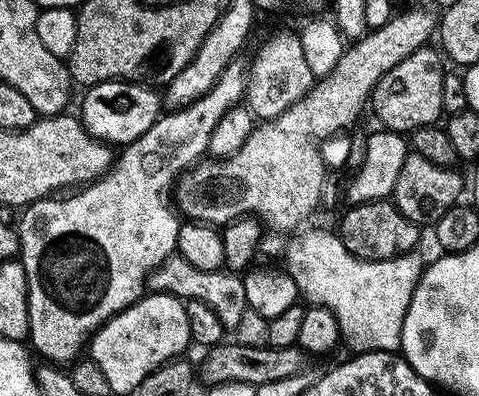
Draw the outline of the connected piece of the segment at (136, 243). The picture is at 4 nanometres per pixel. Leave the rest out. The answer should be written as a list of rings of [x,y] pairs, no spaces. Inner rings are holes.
[[[234,60],[230,66],[227,67],[227,69],[222,72],[222,74],[219,76],[219,80],[216,84],[214,84],[207,93],[202,96],[201,98],[196,98],[190,106],[178,106],[176,108],[170,109],[168,112],[162,113],[161,117],[157,119],[157,122],[155,124],[151,124],[151,128],[147,128],[147,132],[143,132],[143,136],[139,136],[134,140],[134,142],[128,143],[124,147],[125,150],[122,152],[120,151],[119,157],[116,159],[115,166],[116,169],[114,169],[112,172],[105,175],[103,178],[98,178],[96,182],[86,185],[84,188],[78,189],[76,192],[70,193],[73,194],[70,196],[70,198],[61,198],[65,196],[50,196],[47,198],[41,198],[38,200],[38,202],[30,202],[28,206],[24,207],[20,211],[21,214],[21,226],[19,225],[19,261],[21,262],[23,268],[26,270],[26,282],[27,282],[27,288],[29,289],[29,332],[28,332],[28,341],[31,343],[33,341],[32,349],[36,351],[38,350],[39,353],[42,354],[44,361],[49,364],[69,364],[65,362],[69,362],[74,358],[74,360],[80,359],[82,357],[83,351],[86,349],[87,343],[90,338],[93,337],[94,334],[97,333],[98,330],[101,329],[101,325],[105,322],[109,321],[110,318],[114,318],[118,312],[121,310],[127,309],[129,306],[133,306],[136,304],[137,301],[142,298],[142,296],[146,293],[147,287],[146,287],[146,279],[149,277],[150,274],[154,270],[157,269],[158,266],[161,266],[165,259],[168,258],[170,255],[176,251],[177,248],[177,237],[179,236],[179,228],[182,224],[182,219],[179,217],[178,211],[174,209],[174,207],[171,205],[171,198],[170,194],[171,191],[174,189],[175,183],[180,179],[181,175],[185,173],[186,170],[189,169],[190,166],[197,165],[198,162],[202,161],[203,155],[208,151],[209,148],[209,141],[211,140],[211,132],[215,132],[215,124],[219,124],[219,120],[227,113],[229,109],[231,109],[233,106],[238,105],[244,99],[245,97],[245,83],[247,81],[247,66],[246,63],[243,61],[241,63],[241,60]]]

